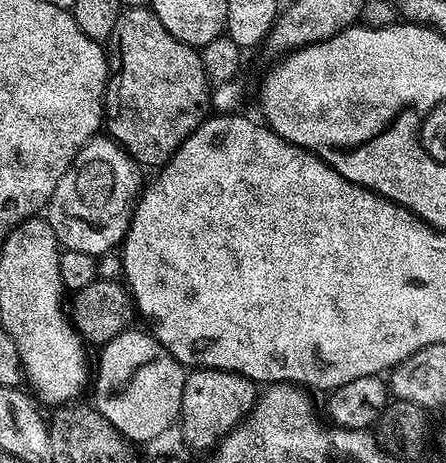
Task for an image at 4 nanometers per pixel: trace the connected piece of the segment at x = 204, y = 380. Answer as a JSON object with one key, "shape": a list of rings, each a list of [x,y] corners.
{"shape":[[[202,366],[188,371],[179,411],[184,438],[195,446],[214,447],[250,411],[256,395],[256,381],[247,380],[236,372]]]}

